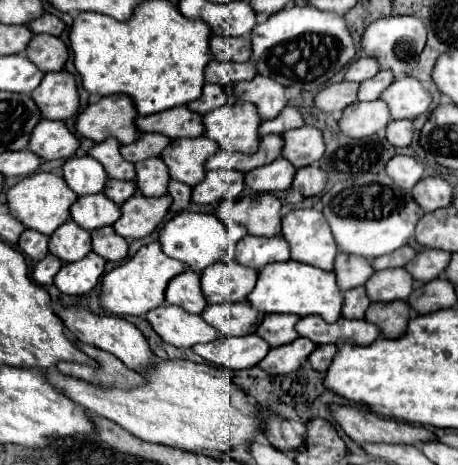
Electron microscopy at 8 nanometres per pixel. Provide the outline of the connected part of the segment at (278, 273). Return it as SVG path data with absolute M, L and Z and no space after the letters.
M284 261L260 269L258 283L246 301L262 313L294 313L298 317L320 315L326 323L336 323L336 319L342 317L344 293L340 291L334 273L298 261Z

